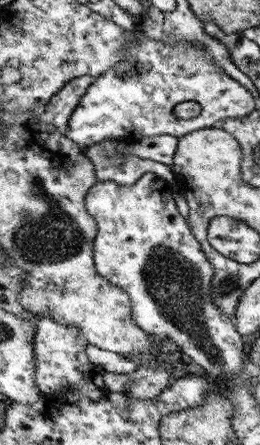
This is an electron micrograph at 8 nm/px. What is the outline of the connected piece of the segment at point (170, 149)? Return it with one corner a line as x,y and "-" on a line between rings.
152,135
141,141
129,144
129,151
142,159
158,161
164,165
173,165
174,154
179,138
174,135

